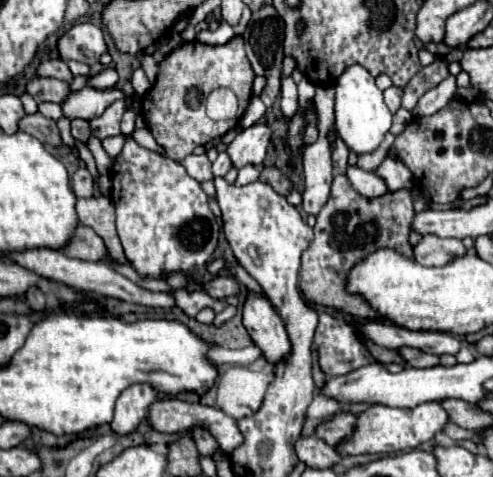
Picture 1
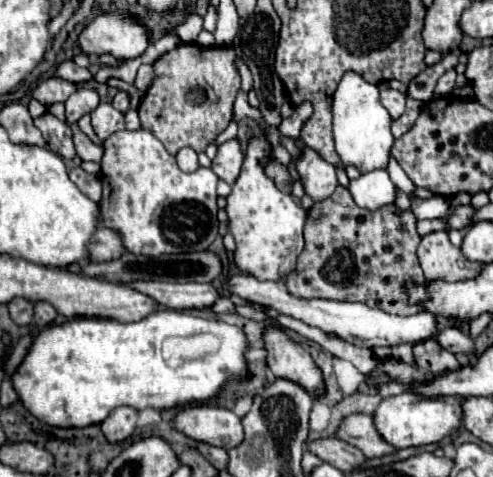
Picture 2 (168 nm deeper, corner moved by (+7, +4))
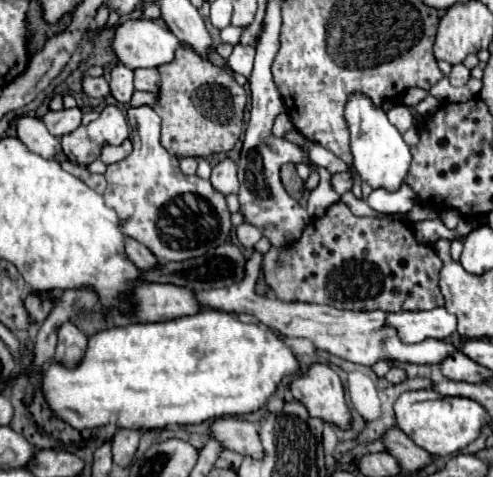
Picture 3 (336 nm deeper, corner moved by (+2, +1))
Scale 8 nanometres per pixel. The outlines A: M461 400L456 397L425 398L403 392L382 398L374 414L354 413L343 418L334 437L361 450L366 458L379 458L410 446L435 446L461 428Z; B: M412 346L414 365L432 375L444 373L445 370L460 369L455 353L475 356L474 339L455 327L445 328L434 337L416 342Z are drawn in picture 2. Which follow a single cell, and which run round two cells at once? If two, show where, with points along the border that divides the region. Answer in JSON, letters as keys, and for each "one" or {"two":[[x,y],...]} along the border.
{"A":{"two":[[372,414],[372,421],[376,431],[396,449]]},"B":{"two":[[434,337],[437,342],[453,355]]}}

